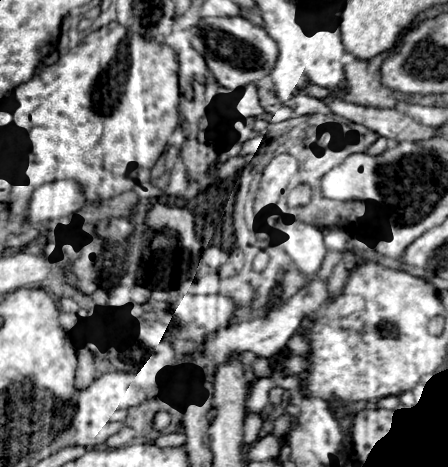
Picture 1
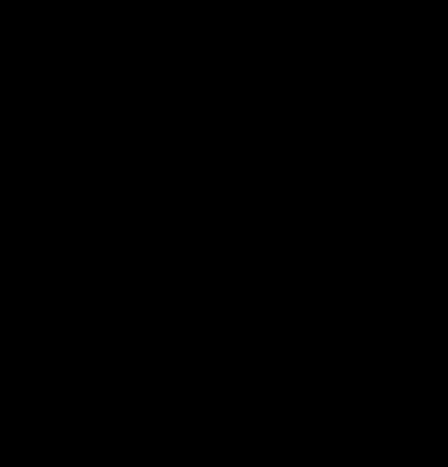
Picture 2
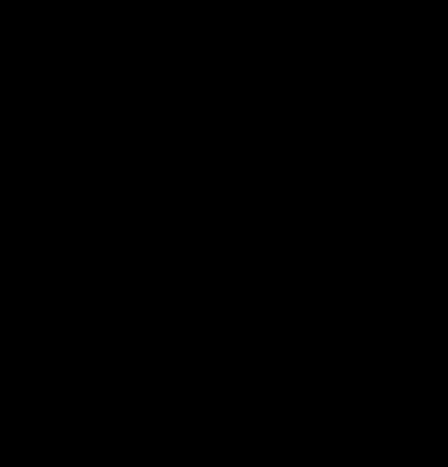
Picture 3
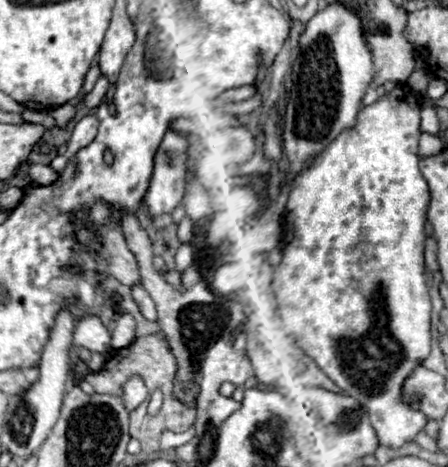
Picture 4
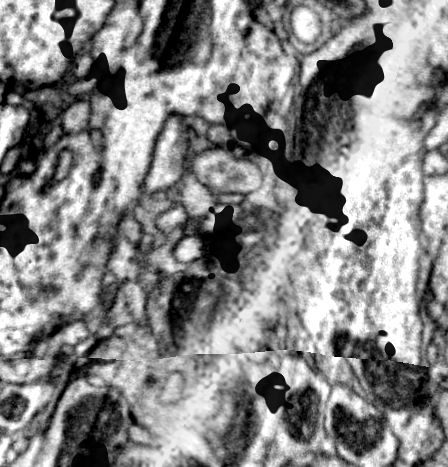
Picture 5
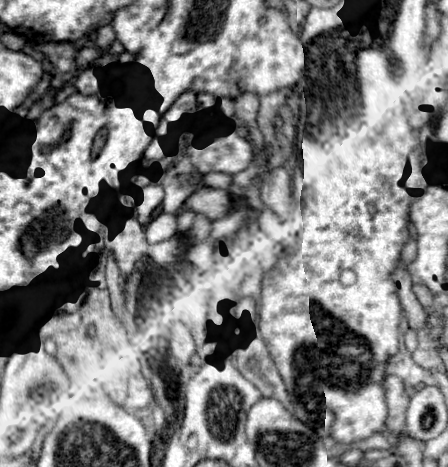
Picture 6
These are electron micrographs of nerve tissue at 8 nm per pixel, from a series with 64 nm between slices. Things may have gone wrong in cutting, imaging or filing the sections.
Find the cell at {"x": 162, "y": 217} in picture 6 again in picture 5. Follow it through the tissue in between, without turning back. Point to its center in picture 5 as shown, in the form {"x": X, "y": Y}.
{"x": 190, "y": 250}

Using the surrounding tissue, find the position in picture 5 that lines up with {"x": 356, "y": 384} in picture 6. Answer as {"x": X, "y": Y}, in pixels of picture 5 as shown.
{"x": 416, "y": 410}

